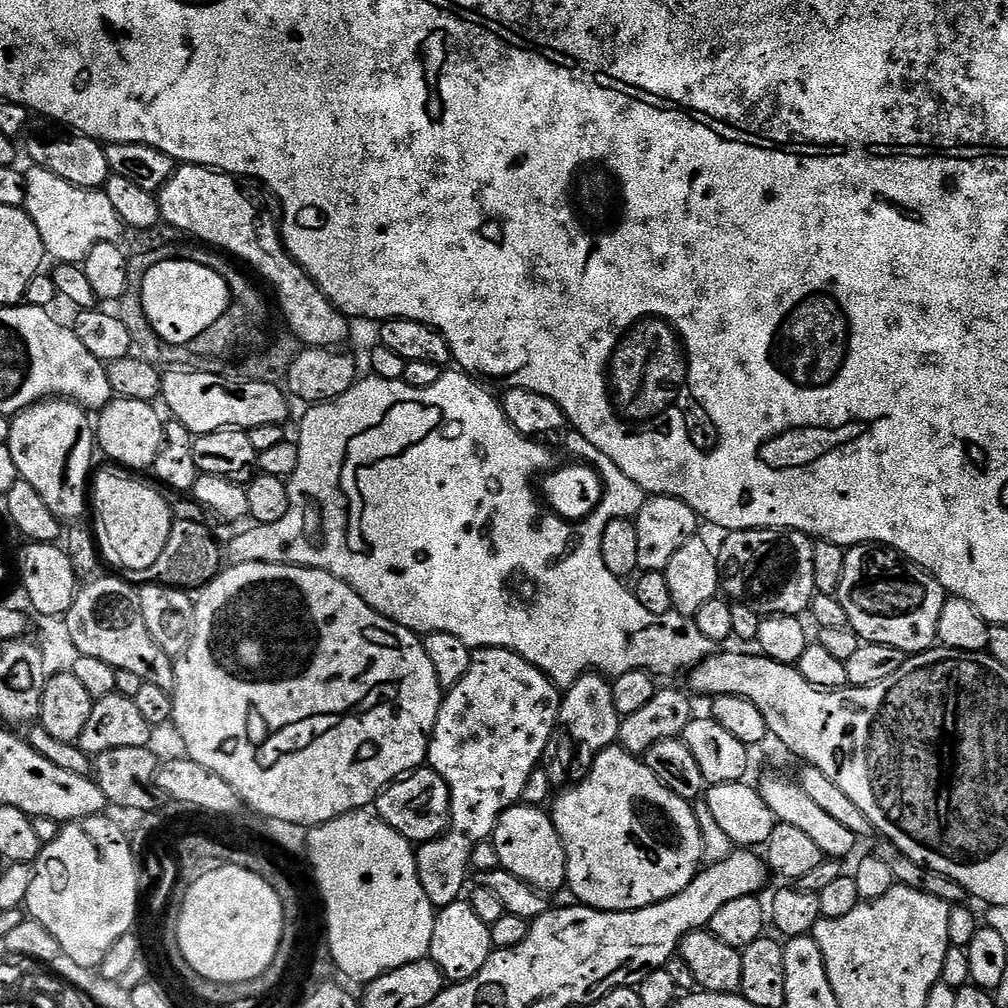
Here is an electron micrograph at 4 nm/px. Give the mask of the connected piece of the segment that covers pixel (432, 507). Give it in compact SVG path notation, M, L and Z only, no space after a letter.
M463 370L445 371L434 382L434 386L426 386L426 390L414 390L414 386L405 384L403 380L383 380L369 375L368 380L357 379L356 384L337 400L326 404L318 404L307 409L304 421L300 424L298 435L298 470L287 481L290 494L290 510L286 510L286 518L282 522L256 524L256 532L244 532L240 540L232 540L226 544L226 556L232 564L297 564L303 568L317 568L334 574L342 582L346 582L357 594L367 602L378 614L390 618L398 626L406 626L413 634L429 632L445 632L454 634L454 638L462 638L470 649L505 648L518 654L526 662L530 662L538 670L542 670L552 679L552 683L561 690L588 672L603 674L615 678L622 674L630 674L630 670L650 672L657 678L672 676L675 672L691 670L702 663L708 656L715 656L718 645L702 630L698 630L695 619L680 616L675 610L666 614L650 614L650 610L638 602L635 591L628 588L623 579L610 570L606 570L606 562L602 562L602 534L606 534L606 526L615 520L634 518L642 510L646 499L645 492L618 466L613 466L604 478L608 488L600 488L596 504L582 516L568 516L550 508L550 498L543 496L544 486L550 488L550 482L558 472L558 460L552 457L547 443L528 439L518 434L510 426L501 401L496 400L483 388L479 379L473 378Z

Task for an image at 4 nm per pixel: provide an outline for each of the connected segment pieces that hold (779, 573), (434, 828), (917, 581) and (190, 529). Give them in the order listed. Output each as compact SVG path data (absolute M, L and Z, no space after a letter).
M747 528L745 532L728 532L725 537L724 545L718 548L718 559L720 561L720 586L723 595L729 601L750 606L750 610L757 612L761 618L765 616L800 616L809 611L812 598L817 595L816 587L814 586L813 537L807 536L805 532L790 532L778 528Z
M421 766L415 772L388 785L374 801L374 811L391 828L398 830L409 842L435 840L448 830L452 814L452 799L443 778L430 766Z
M854 544L845 551L846 566L838 598L849 625L861 641L894 646L905 654L927 652L937 643L938 618L946 599L943 586L897 548Z
M177 519L170 530L170 538L166 538L166 550L162 550L158 562L146 570L127 573L126 579L133 586L161 584L167 588L199 590L222 570L220 556L222 560L222 544L216 541L215 534L206 525L196 520Z

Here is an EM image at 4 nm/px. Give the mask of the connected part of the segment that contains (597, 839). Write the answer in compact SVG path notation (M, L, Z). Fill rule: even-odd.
M619 746L602 749L591 761L590 767L587 769L583 779L576 783L580 782L581 784L574 785L569 792L564 792L560 797L558 797L559 795L555 797L555 800L557 799L556 805L554 805L554 800L550 808L550 815L556 824L558 834L562 838L562 846L566 850L566 866L568 867L567 887L570 889L570 892L572 888L573 894L580 899L577 901L583 907L597 908L603 912L633 912L639 908L645 908L651 904L662 902L674 894L686 890L686 886L690 886L690 882L696 877L697 872L702 867L704 843L702 842L700 827L696 821L696 809L689 801L678 798L678 794L666 790L666 786L662 786L662 782L658 782L658 778L654 778L650 766L646 766L641 757L631 756L625 748Z

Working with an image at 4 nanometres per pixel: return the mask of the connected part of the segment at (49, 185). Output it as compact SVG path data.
M32 166L29 169L24 177L24 208L34 226L38 226L45 253L51 259L53 256L53 261L83 265L94 246L102 242L115 244L121 239L120 235L125 235L123 222L118 218L118 214L114 214L114 206L102 190L79 188L58 178L58 174L50 174L50 170L45 168Z

